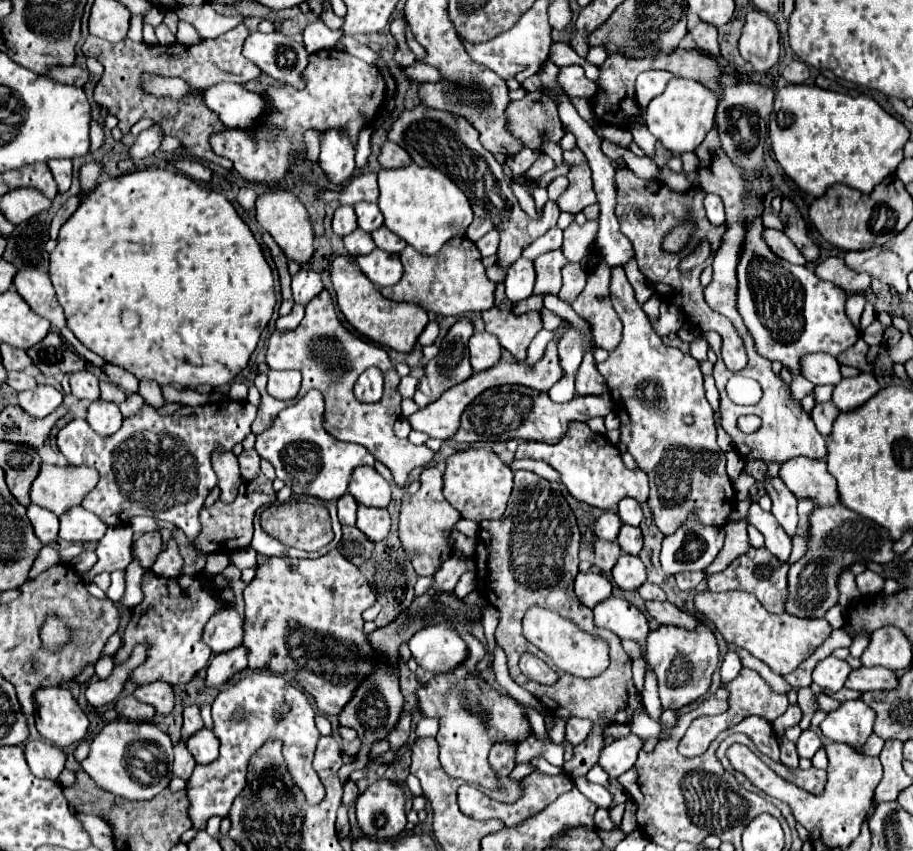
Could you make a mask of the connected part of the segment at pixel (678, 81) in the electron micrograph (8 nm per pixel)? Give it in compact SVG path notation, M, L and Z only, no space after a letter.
M673 77L667 89L647 105L645 121L649 125L649 131L663 143L665 149L681 155L685 151L695 151L705 135L713 129L715 107L717 95L713 95L703 83L685 77Z

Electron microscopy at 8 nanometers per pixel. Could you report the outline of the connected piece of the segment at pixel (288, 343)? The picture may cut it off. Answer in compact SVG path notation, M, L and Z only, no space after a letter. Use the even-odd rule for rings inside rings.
M323 289L309 305L305 311L303 321L299 323L297 329L287 331L283 335L273 333L269 339L267 347L267 365L269 369L297 369L303 373L303 385L299 389L299 397L303 397L309 389L319 389L325 397L325 429L349 443L359 443L363 445L377 461L387 465L393 473L395 485L397 487L407 487L409 473L415 467L427 465L433 457L435 451L429 449L427 445L413 445L409 439L399 439L393 433L393 423L401 415L401 395L397 391L399 385L399 375L393 369L387 351L383 347L371 345L359 337L355 337L349 329L341 325L337 319L337 311L333 307L331 295ZM367 367L379 367L385 379L385 391L381 401L377 403L359 403L353 397L353 383L357 377L367 369Z

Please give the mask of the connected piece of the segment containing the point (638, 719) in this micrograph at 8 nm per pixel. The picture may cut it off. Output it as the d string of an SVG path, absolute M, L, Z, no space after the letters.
M647 713L635 715L635 719L633 719L633 723L631 723L631 731L633 731L637 737L641 737L641 741L645 741L645 743L643 743L643 751L645 752L651 752L655 749L660 730L660 724L653 721Z

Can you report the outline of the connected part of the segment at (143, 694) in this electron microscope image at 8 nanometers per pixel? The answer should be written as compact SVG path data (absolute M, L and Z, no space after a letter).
M167 683L141 685L133 691L133 697L137 697L137 701L153 705L159 713L165 713L165 715L171 713L175 707L175 693L173 693L173 687Z

